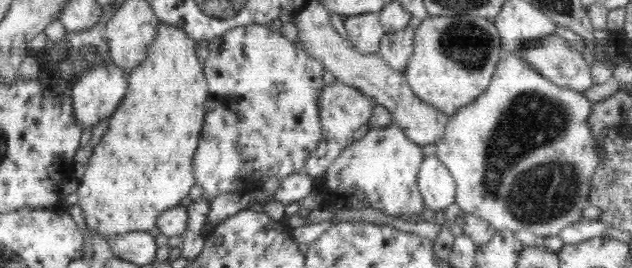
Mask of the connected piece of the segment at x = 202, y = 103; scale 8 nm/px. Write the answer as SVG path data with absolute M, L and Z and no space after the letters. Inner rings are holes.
M158 22L158 34L150 42L148 58L129 71L128 92L116 112L109 117L108 128L93 148L83 177L60 184L65 195L76 192L89 233L96 232L106 239L112 234L150 232L156 226L156 218L164 210L178 206L196 184L192 162L207 113L209 94L195 43L181 28Z

